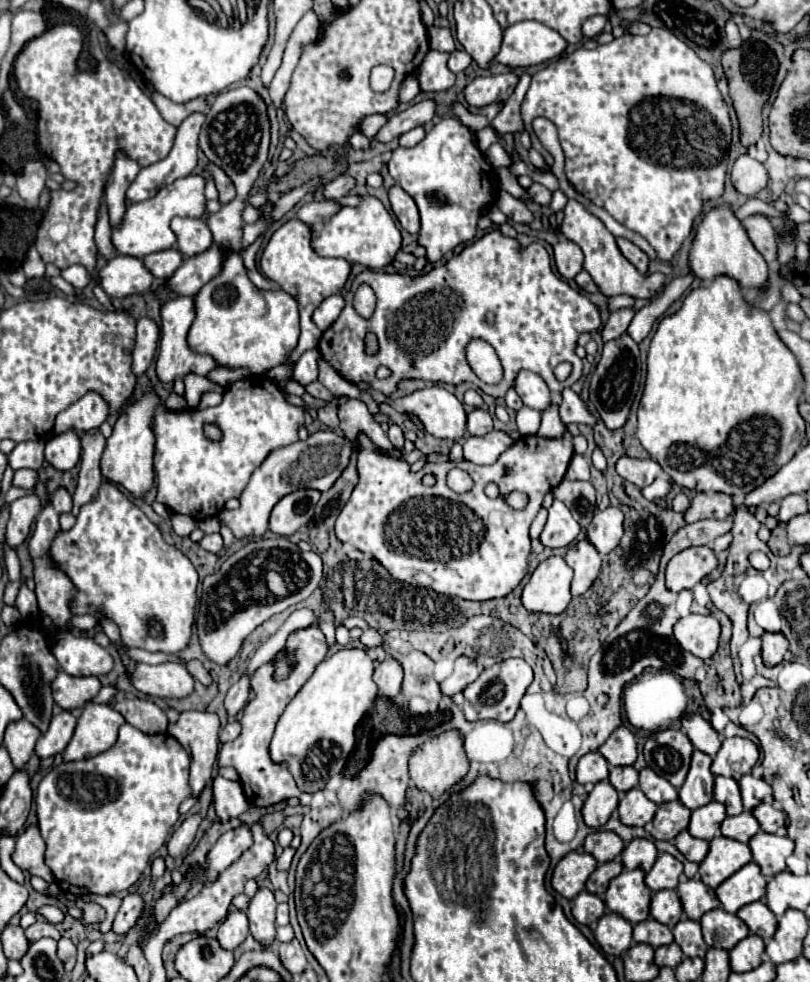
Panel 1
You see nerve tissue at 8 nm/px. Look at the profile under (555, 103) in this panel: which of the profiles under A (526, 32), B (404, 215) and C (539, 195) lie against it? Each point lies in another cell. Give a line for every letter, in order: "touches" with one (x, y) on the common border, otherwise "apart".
A: touches (559, 57)
B: apart
C: apart

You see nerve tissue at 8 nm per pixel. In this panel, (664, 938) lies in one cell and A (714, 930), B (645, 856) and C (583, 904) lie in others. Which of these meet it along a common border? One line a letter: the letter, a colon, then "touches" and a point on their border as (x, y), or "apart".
A: apart
B: apart
C: apart

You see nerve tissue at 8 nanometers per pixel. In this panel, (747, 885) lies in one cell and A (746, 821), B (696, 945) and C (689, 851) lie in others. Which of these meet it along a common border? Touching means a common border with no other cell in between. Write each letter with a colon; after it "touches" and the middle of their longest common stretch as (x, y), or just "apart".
A: apart
B: apart
C: apart

